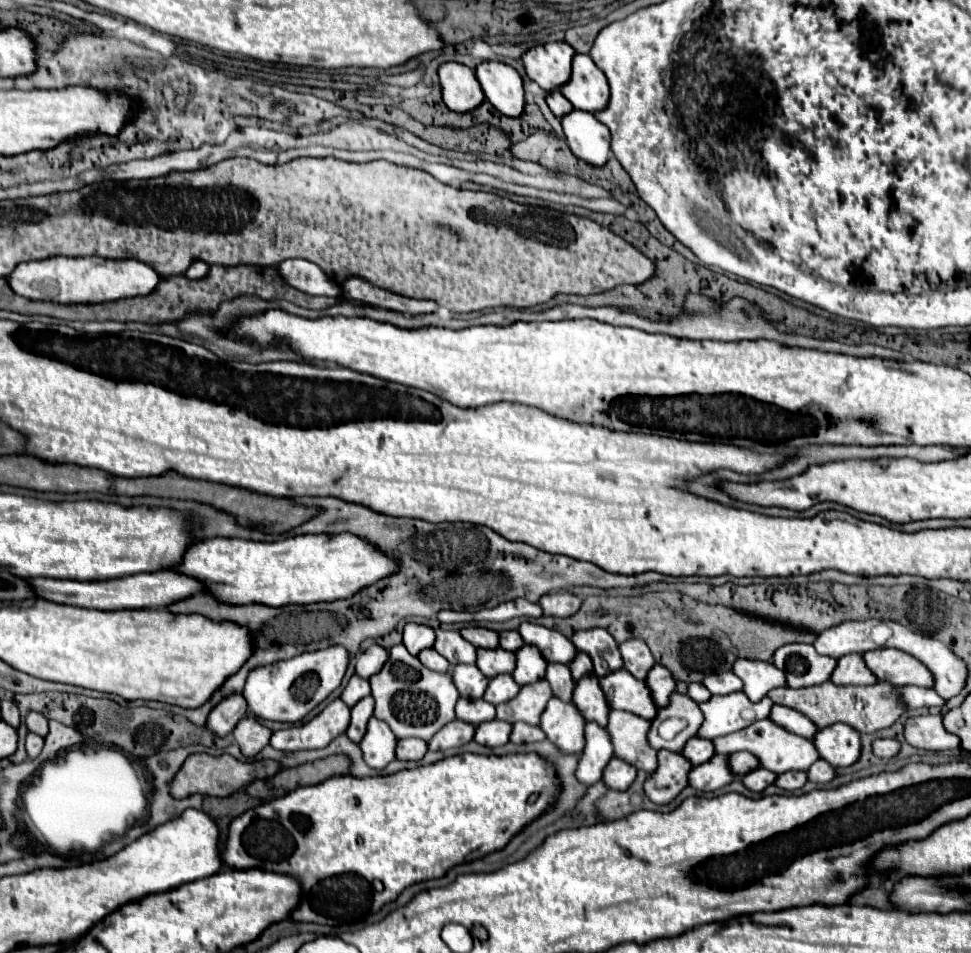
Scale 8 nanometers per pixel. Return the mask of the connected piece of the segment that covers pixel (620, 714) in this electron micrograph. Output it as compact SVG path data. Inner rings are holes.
M610 711L606 731L610 733L614 745L614 757L634 765L636 769L652 773L656 769L656 751L650 749L646 741L648 729L650 721L638 715L630 715L626 711Z

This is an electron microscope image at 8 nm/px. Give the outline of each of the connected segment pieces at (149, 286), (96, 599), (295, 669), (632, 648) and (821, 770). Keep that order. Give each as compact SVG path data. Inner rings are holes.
M50 257L42 261L28 261L8 275L10 287L22 297L58 303L90 303L90 301L118 301L126 297L150 293L162 279L150 265L136 259L104 259L104 257Z
M162 571L162 573L138 573L134 577L118 577L114 581L58 581L58 579L34 579L30 581L34 585L34 591L38 597L54 601L54 603L66 603L86 609L102 609L102 611L114 611L114 609L164 609L176 601L194 597L198 593L206 591L206 583L178 573L178 571ZM48 585L56 589L56 597L52 591L48 591Z
M332 645L314 653L302 653L298 657L250 671L242 695L248 703L248 709L256 717L268 721L296 723L304 719L318 703L322 703L340 685L346 667L348 667L348 653L340 645Z
M630 639L620 645L620 655L624 661L624 669L630 671L640 681L646 679L648 669L654 665L654 657L648 649L648 645L640 639Z
M818 759L808 769L808 781L812 781L812 783L828 783L832 777L834 777L834 769L826 761L822 761L822 759Z

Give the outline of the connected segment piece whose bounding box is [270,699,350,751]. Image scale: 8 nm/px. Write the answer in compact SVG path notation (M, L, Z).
M332 701L312 721L272 733L270 745L278 751L306 751L324 749L332 739L342 735L350 723L350 709L340 701Z

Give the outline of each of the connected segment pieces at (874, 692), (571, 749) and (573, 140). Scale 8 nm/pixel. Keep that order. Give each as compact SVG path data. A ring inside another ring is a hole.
M826 681L818 687L804 687L804 689L778 687L778 689L772 689L768 697L776 705L786 705L790 709L800 711L818 729L830 727L834 723L846 723L858 733L874 733L878 729L890 727L904 711L904 707L896 699L894 685L890 683L876 683L870 687L840 687L840 685L834 685L832 681Z
M556 697L546 705L540 717L540 729L546 733L546 739L554 743L564 755L582 751L582 715L574 709L572 703L558 701Z
M574 109L562 117L562 127L572 153L590 163L604 165L610 157L610 133L592 113Z

